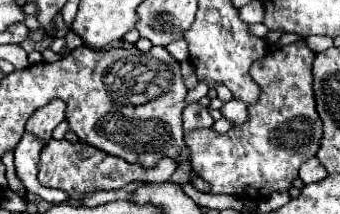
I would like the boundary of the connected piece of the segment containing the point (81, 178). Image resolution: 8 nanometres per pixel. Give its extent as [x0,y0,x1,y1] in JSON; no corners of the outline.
[39,140,177,198]

